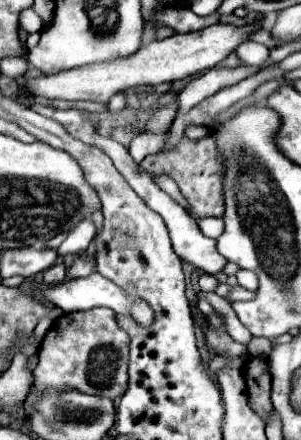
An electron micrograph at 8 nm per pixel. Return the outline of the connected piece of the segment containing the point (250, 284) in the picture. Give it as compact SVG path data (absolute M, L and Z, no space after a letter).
M240 270L240 272L236 274L236 278L238 278L238 284L240 284L242 288L246 288L246 290L258 290L258 280L256 280L256 274L254 274L254 272L250 272L250 270Z

